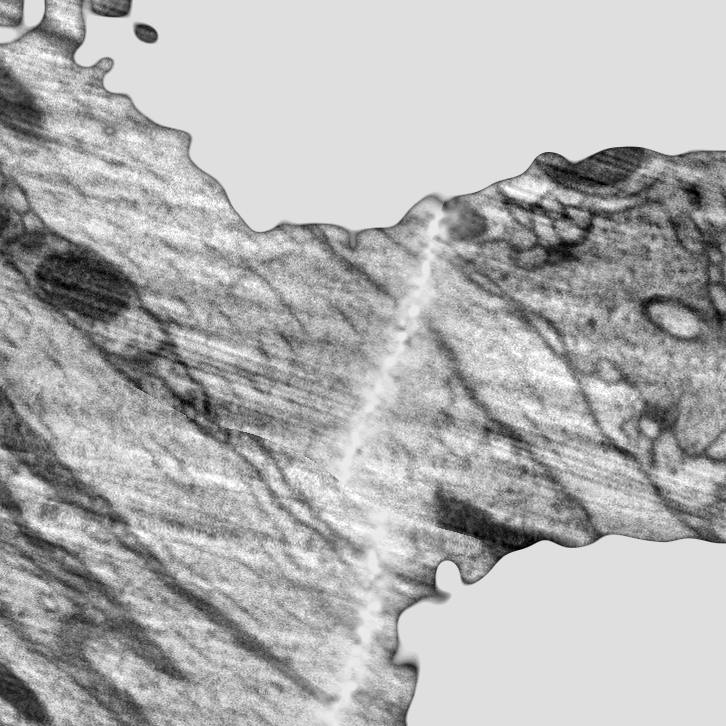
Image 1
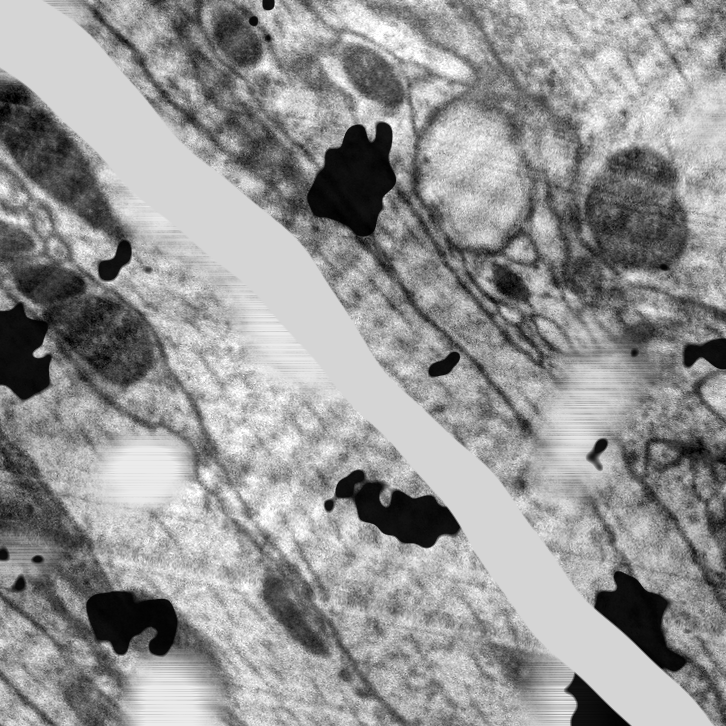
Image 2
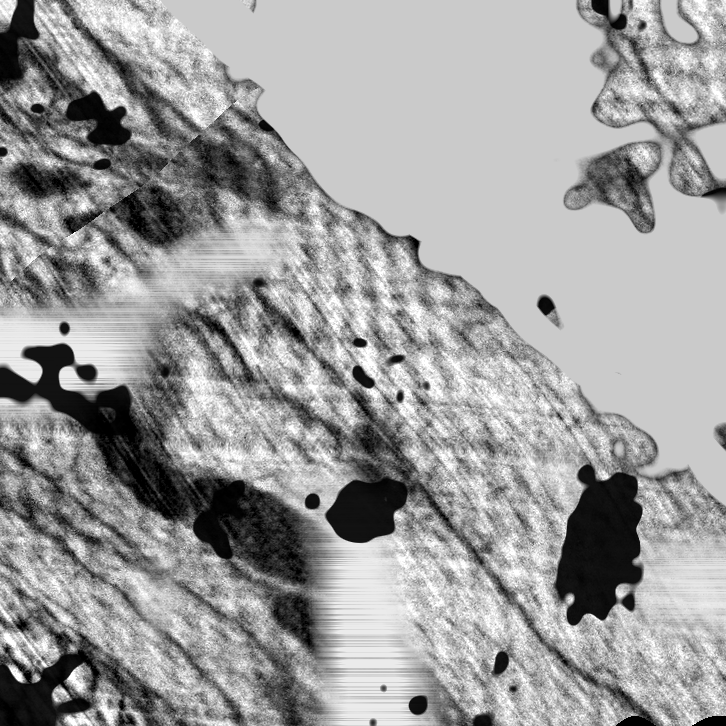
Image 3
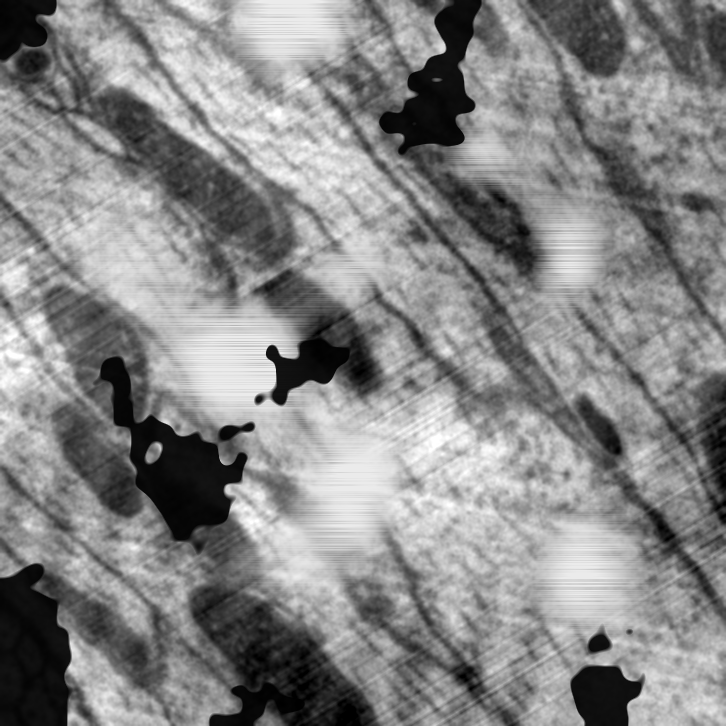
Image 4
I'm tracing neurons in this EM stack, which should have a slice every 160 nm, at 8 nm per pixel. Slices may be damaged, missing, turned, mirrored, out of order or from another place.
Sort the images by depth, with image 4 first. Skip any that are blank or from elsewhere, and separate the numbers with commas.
4, 3, 2, 1

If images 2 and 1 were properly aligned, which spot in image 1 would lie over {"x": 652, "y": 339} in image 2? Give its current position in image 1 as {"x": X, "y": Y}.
{"x": 614, "y": 253}

